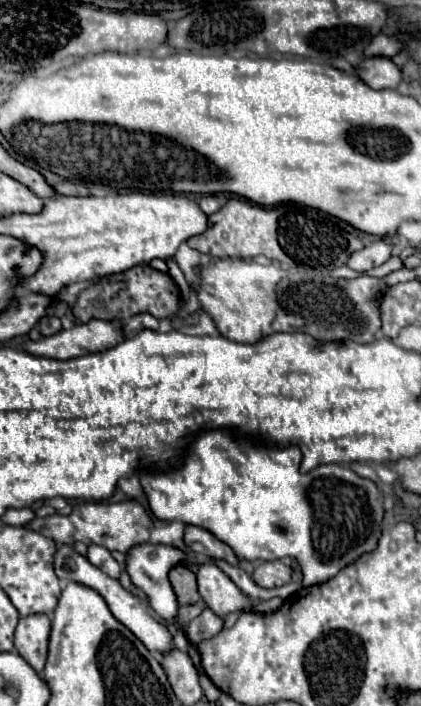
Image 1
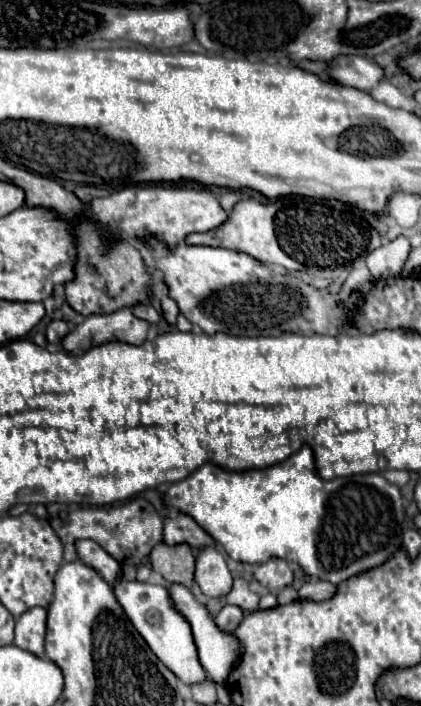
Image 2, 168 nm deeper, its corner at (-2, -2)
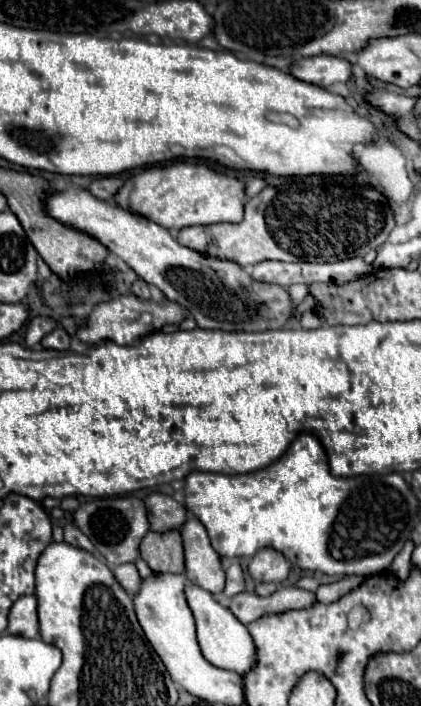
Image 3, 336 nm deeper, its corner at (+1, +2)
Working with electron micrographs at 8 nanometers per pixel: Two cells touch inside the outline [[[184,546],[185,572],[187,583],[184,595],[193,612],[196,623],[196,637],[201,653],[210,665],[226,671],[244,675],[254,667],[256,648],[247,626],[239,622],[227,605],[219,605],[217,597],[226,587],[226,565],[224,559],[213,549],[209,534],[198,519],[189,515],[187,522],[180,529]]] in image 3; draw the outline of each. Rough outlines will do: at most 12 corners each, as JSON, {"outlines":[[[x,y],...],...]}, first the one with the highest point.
{"outlines":[[[189,515],[180,529],[187,582],[219,597],[224,559]],[[190,582],[201,653],[244,675],[256,648],[247,626],[214,594]]]}

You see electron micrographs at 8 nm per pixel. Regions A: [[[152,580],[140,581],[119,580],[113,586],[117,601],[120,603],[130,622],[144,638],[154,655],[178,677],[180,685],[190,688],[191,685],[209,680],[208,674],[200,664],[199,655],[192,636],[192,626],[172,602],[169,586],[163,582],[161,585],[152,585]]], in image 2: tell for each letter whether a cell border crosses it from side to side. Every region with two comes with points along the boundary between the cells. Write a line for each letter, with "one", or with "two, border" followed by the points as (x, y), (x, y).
A: one

